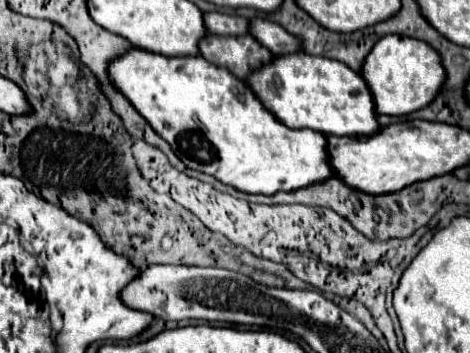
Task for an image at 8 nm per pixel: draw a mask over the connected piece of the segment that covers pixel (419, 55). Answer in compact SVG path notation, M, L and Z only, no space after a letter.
M385 36L365 58L363 76L373 92L377 112L401 116L431 104L441 92L447 72L441 64L439 52L435 52L435 48L431 48L427 42L409 36Z

